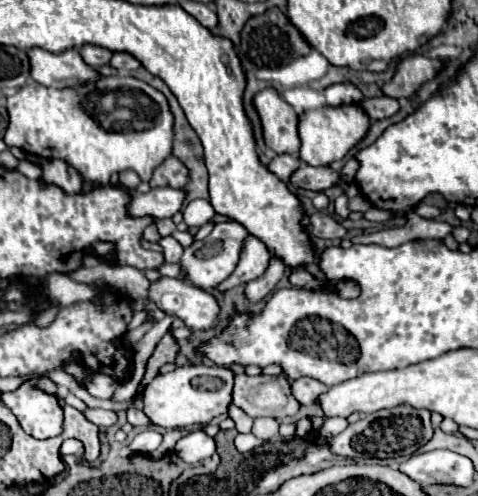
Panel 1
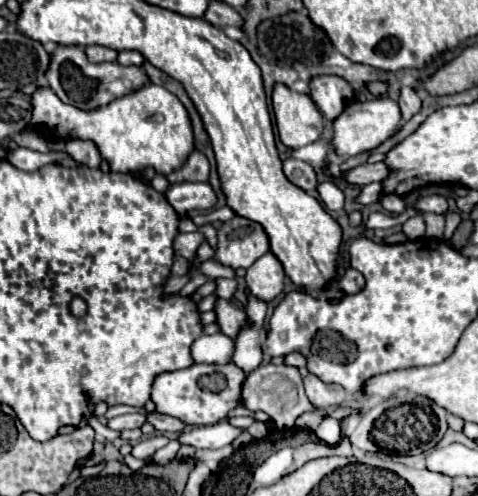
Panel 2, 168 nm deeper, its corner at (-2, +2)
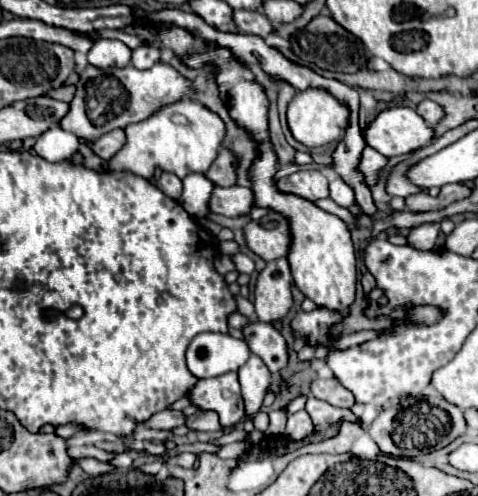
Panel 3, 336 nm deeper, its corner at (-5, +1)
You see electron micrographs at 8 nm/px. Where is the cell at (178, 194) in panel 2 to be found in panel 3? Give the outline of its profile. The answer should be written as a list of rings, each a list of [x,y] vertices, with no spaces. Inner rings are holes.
[[[217,186],[209,202],[213,214],[223,214],[229,218],[247,216],[253,206],[255,206],[253,190],[245,186],[229,186],[229,188]]]

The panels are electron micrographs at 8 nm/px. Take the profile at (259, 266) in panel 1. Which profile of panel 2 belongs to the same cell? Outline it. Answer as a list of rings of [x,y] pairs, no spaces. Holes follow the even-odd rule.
[[[266,253],[254,261],[252,267],[246,269],[246,283],[248,289],[264,301],[274,299],[284,289],[284,269],[282,263],[272,255]]]

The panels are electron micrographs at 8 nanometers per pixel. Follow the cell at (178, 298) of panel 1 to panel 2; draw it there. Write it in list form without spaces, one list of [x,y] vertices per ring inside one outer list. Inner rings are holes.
[[[216,299],[214,305],[214,313],[216,313],[216,323],[220,327],[220,333],[228,335],[228,337],[236,337],[238,329],[246,325],[246,315],[242,309],[234,307],[230,301],[226,299]]]

